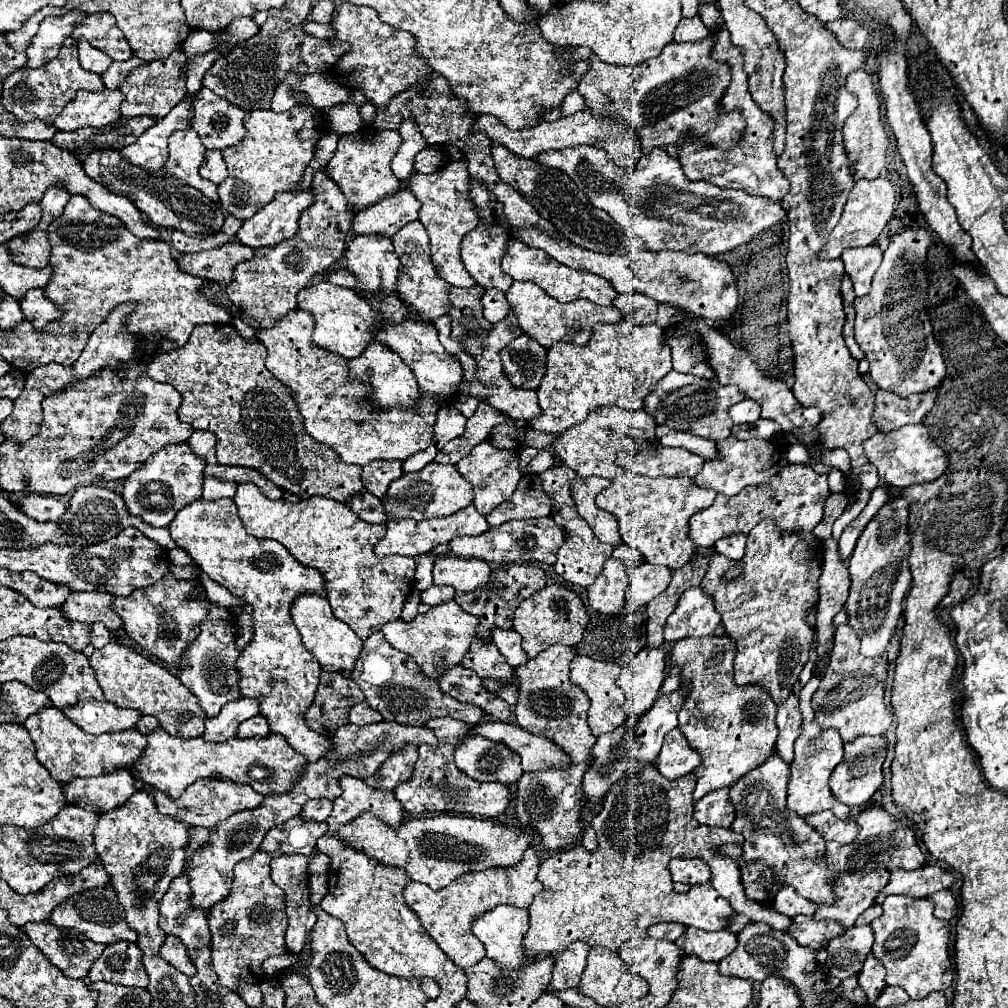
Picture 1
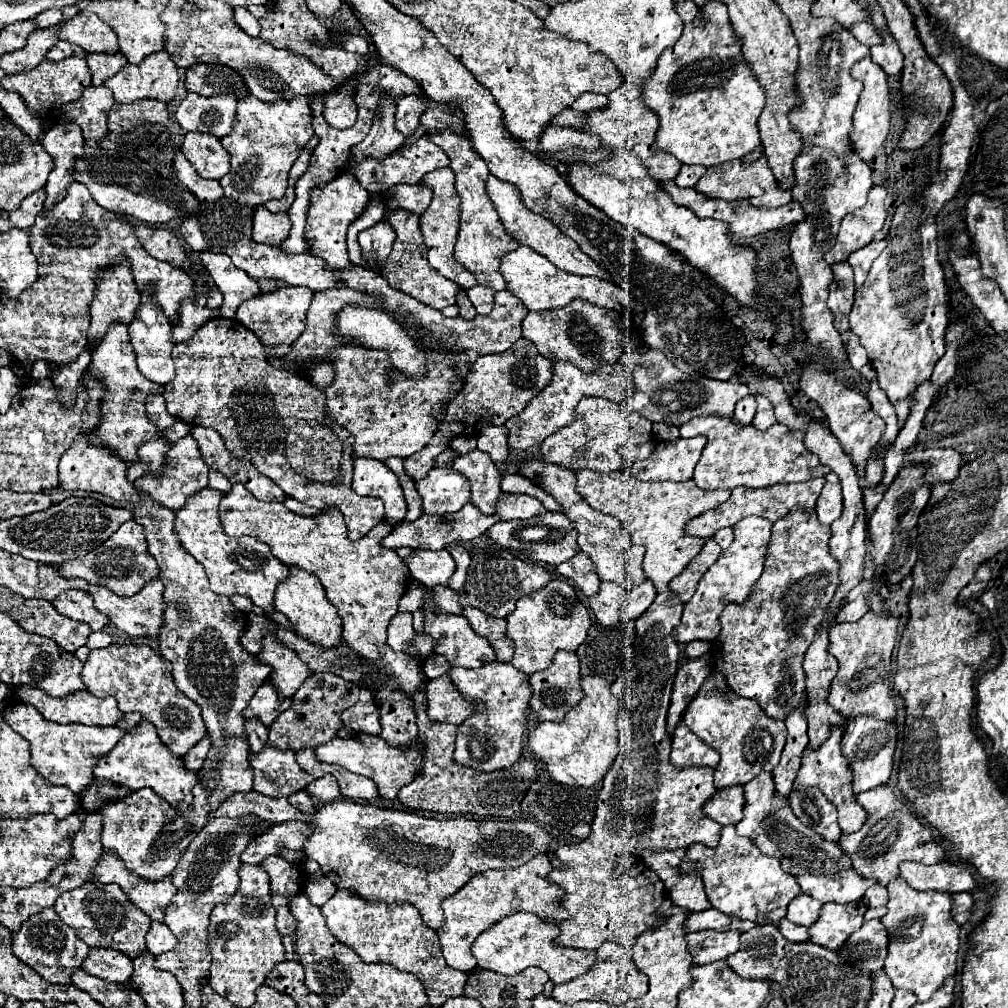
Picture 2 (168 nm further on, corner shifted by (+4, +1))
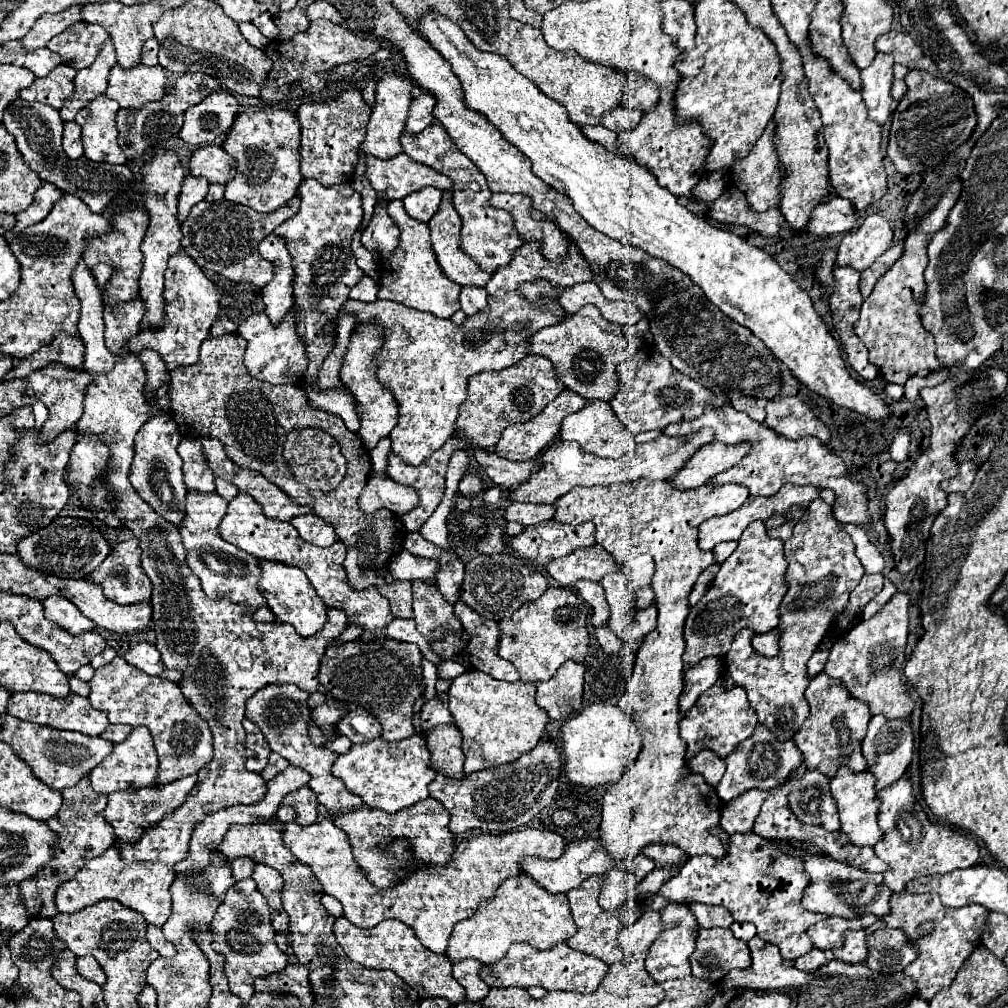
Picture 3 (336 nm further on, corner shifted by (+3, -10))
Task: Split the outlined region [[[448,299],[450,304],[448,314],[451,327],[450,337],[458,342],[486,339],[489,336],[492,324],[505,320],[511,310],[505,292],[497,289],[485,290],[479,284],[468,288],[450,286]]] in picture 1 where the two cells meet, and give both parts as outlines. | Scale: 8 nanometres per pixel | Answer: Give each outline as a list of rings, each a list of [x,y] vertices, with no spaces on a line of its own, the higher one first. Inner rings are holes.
[[[479,284],[468,288],[450,286],[448,319],[451,339],[482,341],[489,336],[492,323],[483,315],[481,298],[484,293],[485,289]]]
[[[497,289],[485,290],[481,298],[483,315],[489,323],[496,323],[505,320],[509,316],[511,306],[507,301],[505,292]]]

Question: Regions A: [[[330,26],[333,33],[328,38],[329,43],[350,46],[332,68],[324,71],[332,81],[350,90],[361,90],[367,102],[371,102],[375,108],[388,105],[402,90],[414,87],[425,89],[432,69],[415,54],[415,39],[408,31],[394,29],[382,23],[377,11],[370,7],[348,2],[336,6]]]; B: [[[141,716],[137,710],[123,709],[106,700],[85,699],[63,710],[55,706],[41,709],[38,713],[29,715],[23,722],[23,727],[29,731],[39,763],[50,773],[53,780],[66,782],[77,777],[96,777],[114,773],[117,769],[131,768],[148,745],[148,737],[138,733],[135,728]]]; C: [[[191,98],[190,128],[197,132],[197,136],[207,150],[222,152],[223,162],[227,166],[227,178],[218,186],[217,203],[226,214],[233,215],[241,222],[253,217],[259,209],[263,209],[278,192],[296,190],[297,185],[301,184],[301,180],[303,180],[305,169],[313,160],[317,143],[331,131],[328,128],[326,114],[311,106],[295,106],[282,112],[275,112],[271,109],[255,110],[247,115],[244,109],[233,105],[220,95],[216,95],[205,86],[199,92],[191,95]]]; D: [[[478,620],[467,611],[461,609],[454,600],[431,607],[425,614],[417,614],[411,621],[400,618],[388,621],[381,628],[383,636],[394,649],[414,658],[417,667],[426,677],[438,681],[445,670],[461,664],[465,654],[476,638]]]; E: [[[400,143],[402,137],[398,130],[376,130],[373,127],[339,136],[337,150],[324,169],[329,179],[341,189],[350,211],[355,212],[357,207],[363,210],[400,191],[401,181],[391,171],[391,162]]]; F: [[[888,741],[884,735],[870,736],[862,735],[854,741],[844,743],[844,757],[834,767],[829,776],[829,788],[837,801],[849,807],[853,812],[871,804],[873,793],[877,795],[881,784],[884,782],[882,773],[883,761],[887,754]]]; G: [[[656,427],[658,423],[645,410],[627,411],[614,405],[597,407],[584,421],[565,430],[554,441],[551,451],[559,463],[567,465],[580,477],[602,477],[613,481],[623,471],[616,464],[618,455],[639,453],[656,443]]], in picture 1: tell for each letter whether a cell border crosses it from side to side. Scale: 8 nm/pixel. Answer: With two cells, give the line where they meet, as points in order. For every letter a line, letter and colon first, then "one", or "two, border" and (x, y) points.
A: one
B: two, border (63, 710), (82, 729), (93, 734), (134, 728)
C: two, border (247, 115), (244, 121), (245, 134), (243, 138), (236, 145), (229, 146), (221, 151)
D: one
E: one
F: one
G: one

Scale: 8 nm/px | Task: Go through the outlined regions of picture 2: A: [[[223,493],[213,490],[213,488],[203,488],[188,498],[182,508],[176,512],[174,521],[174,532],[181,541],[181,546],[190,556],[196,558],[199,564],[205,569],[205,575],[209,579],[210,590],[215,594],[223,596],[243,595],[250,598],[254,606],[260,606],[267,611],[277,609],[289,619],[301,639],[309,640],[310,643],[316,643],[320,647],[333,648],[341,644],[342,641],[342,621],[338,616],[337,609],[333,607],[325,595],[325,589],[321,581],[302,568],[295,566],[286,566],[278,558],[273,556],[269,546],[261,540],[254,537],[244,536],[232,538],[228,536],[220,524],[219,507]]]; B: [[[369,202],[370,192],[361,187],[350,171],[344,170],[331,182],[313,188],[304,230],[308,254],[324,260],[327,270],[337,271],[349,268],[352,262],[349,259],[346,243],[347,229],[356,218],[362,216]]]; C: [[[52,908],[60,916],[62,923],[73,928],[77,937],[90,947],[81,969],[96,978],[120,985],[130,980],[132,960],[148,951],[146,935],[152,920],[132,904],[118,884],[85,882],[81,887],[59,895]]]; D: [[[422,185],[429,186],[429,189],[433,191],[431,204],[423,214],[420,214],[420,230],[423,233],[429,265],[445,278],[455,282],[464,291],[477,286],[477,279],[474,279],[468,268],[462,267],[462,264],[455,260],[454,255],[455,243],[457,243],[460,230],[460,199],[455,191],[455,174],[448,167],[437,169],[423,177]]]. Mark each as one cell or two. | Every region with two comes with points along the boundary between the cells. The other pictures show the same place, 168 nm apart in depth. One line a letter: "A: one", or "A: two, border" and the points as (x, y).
A: two, border (288, 567), (287, 575), (276, 586), (274, 591), (273, 604), (275, 608)
B: one
C: two, border (90, 947), (117, 949), (131, 960)
D: one

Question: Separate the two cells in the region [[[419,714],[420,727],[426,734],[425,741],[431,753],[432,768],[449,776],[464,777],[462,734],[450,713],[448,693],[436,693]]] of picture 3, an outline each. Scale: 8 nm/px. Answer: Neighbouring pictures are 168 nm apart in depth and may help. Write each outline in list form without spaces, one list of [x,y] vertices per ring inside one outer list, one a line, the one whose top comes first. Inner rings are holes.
[[[436,693],[434,699],[424,704],[419,714],[422,733],[426,734],[436,726],[455,726],[454,717],[449,710],[448,693]]]
[[[436,726],[426,732],[425,741],[431,753],[431,766],[434,770],[445,772],[449,776],[465,776],[462,734],[456,726]]]

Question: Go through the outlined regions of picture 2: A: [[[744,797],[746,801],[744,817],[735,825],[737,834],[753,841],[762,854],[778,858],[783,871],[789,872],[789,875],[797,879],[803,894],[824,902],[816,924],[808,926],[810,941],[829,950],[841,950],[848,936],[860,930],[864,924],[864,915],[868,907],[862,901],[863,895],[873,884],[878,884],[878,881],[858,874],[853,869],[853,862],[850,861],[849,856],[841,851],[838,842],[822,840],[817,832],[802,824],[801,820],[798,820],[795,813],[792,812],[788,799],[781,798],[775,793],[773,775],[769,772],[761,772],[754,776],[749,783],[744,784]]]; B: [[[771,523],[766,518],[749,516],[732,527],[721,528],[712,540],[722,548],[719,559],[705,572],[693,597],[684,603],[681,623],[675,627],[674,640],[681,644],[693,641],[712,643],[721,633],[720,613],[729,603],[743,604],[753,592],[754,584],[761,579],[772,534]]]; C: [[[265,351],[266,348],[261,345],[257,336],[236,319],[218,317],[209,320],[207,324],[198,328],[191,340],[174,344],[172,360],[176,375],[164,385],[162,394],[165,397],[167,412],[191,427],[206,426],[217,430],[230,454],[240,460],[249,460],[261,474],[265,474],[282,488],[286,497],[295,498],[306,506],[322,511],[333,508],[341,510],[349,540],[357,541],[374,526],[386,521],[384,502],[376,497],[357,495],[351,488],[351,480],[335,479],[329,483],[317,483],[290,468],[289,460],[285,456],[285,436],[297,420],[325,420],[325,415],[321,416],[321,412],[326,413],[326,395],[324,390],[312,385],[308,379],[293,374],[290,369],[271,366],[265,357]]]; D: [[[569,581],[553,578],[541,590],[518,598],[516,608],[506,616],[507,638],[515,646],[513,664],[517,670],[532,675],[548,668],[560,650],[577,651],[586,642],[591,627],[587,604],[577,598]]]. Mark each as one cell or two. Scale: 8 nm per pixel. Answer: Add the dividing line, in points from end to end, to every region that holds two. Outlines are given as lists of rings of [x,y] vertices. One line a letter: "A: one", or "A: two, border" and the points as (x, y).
A: two, border (861, 900), (858, 899), (843, 904), (835, 902), (824, 903)
B: two, border (732, 526), (732, 540), (722, 550)
C: one
D: one

